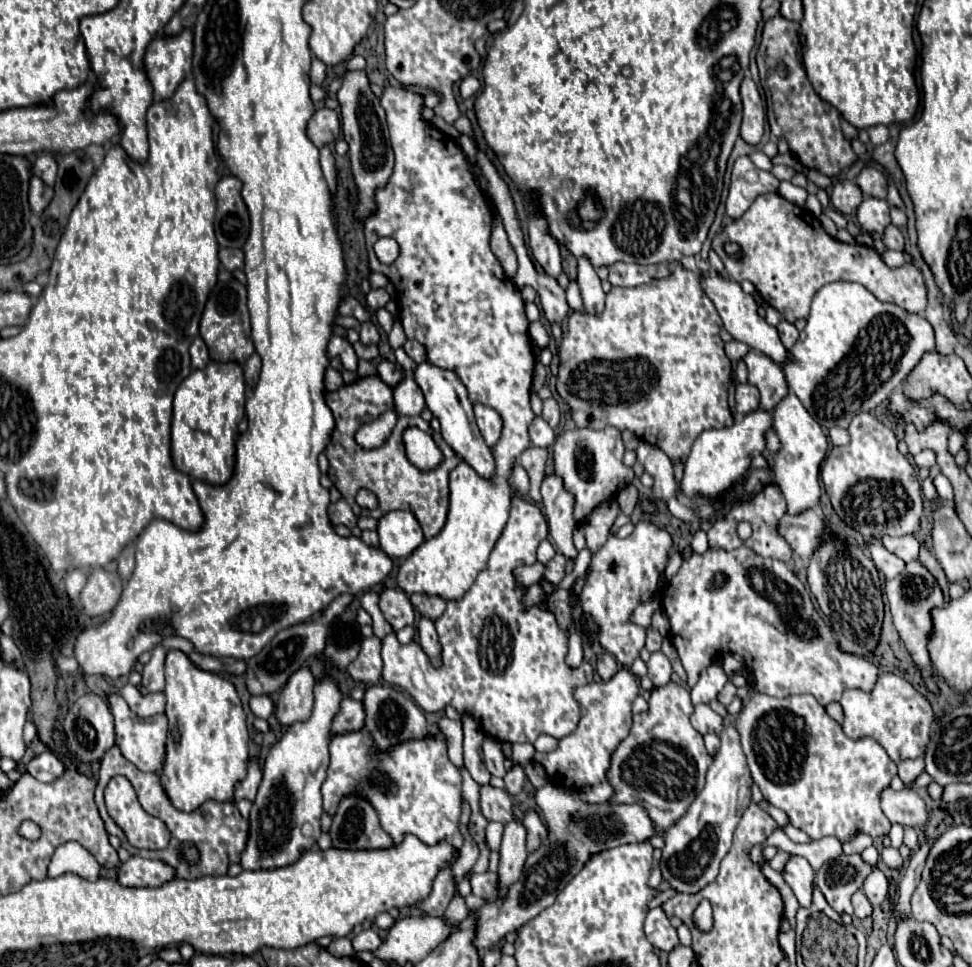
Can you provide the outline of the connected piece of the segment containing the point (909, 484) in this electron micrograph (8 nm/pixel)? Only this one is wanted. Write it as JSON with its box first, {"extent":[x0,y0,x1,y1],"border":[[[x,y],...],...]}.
{"extent":[821,412,923,540],"border":[[[869,412],[857,414],[847,430],[851,434],[851,442],[847,446],[835,446],[821,466],[823,486],[831,498],[833,510],[847,526],[857,530],[865,540],[883,538],[885,534],[915,534],[919,530],[919,520],[923,514],[923,494],[913,464],[897,450],[897,436]]]}

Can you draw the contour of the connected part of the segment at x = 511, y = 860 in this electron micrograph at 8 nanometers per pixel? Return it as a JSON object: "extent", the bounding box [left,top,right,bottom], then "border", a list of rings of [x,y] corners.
{"extent":[497,820,527,898],"border":[[[513,820],[505,824],[505,834],[501,842],[501,860],[499,860],[499,894],[497,898],[503,898],[511,884],[519,880],[519,874],[523,870],[523,864],[527,860],[525,850],[525,828],[519,820]]]}

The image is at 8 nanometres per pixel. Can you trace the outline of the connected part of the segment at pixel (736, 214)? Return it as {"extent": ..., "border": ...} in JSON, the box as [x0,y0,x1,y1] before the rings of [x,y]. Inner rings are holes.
{"extent":[727,156,779,218],"border":[[[741,156],[735,160],[731,184],[729,184],[729,196],[727,196],[727,214],[731,218],[741,218],[745,210],[749,210],[751,202],[759,194],[777,192],[779,180],[771,172],[759,170],[749,156]]]}

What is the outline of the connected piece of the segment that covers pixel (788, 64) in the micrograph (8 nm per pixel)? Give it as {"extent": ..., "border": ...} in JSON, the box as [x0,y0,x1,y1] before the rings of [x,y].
{"extent":[756,16,857,178],"border":[[[775,16],[765,22],[756,63],[766,98],[766,117],[771,134],[787,140],[799,162],[823,176],[835,178],[845,168],[849,168],[857,160],[857,154],[841,132],[839,110],[821,100],[805,76],[799,44],[799,24],[783,16]]]}

